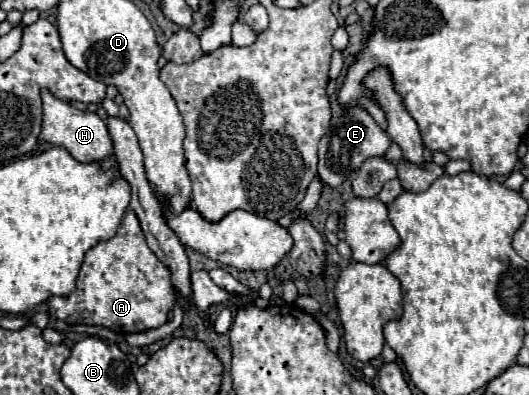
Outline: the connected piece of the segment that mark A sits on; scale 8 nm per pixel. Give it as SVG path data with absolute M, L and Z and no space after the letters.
M132 210L124 212L118 232L112 240L96 244L88 250L80 268L76 290L68 296L48 300L50 316L66 324L94 324L120 334L144 332L158 328L168 320L168 312L176 304L176 294L170 284L168 268L148 248Z

